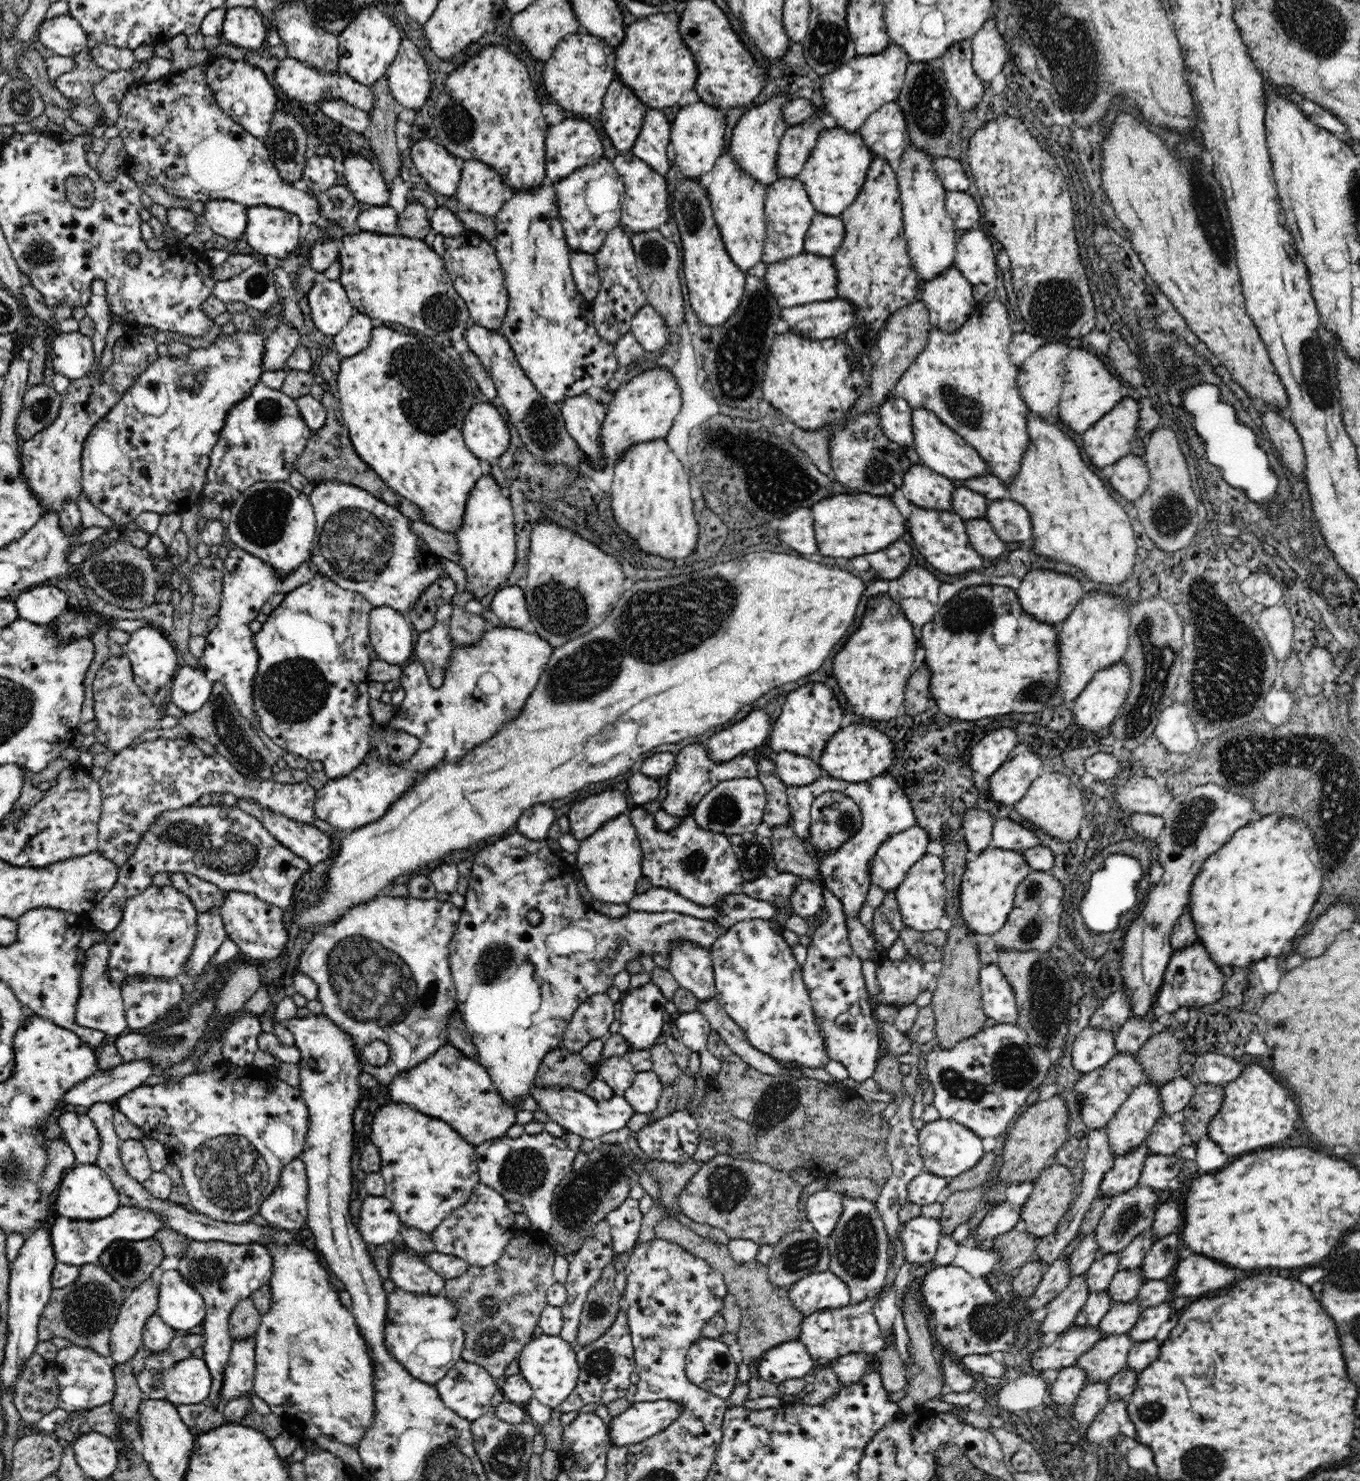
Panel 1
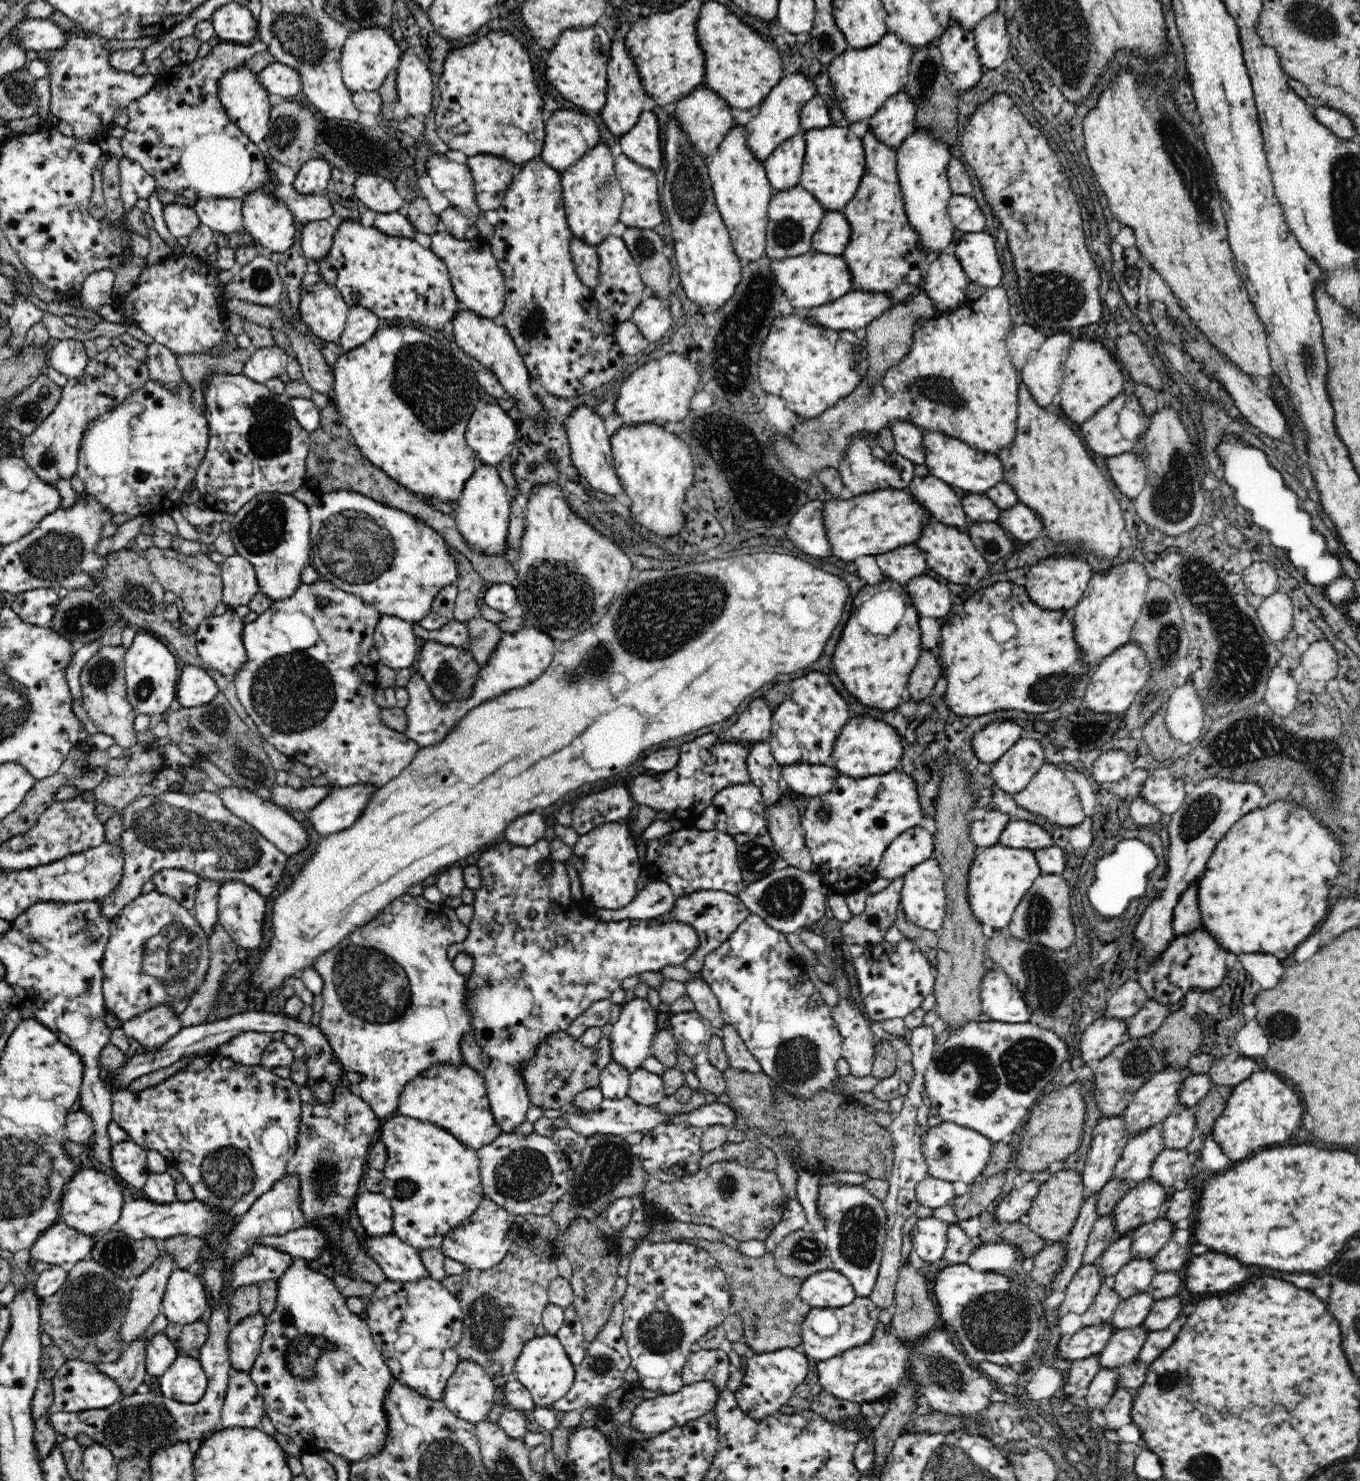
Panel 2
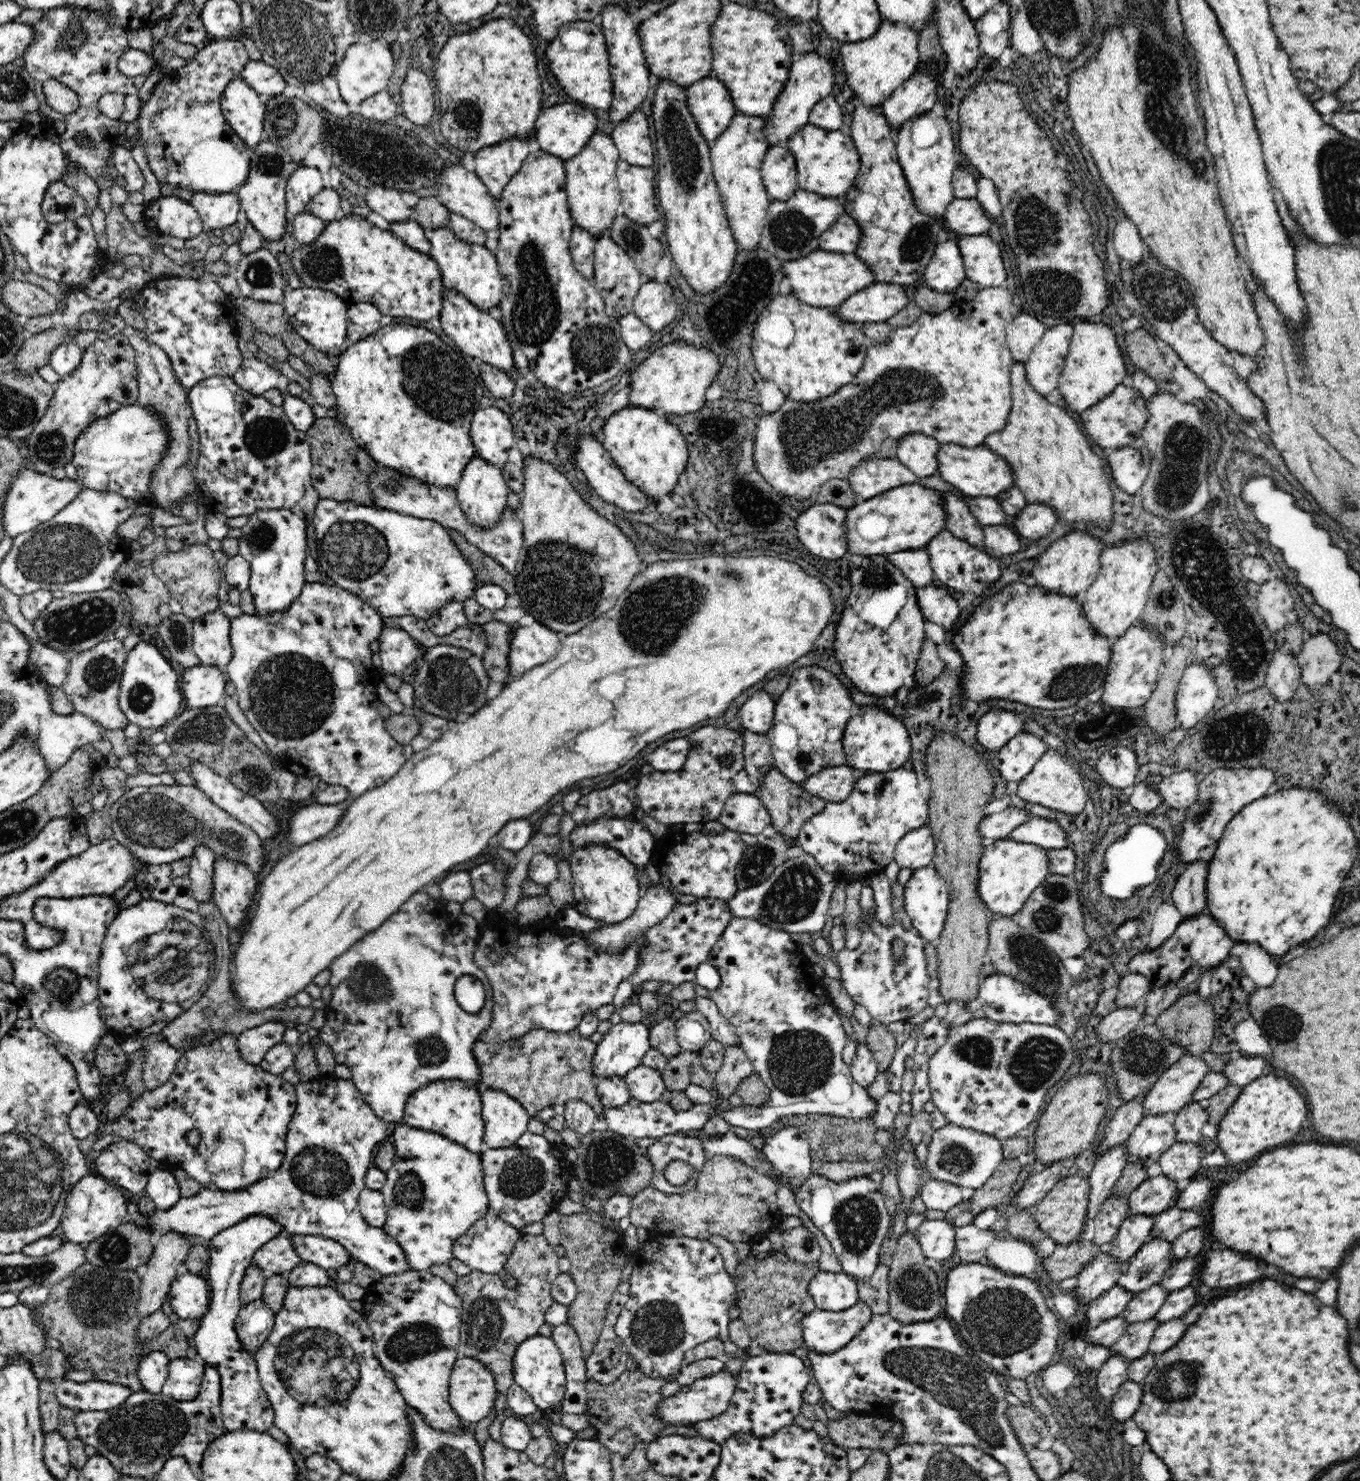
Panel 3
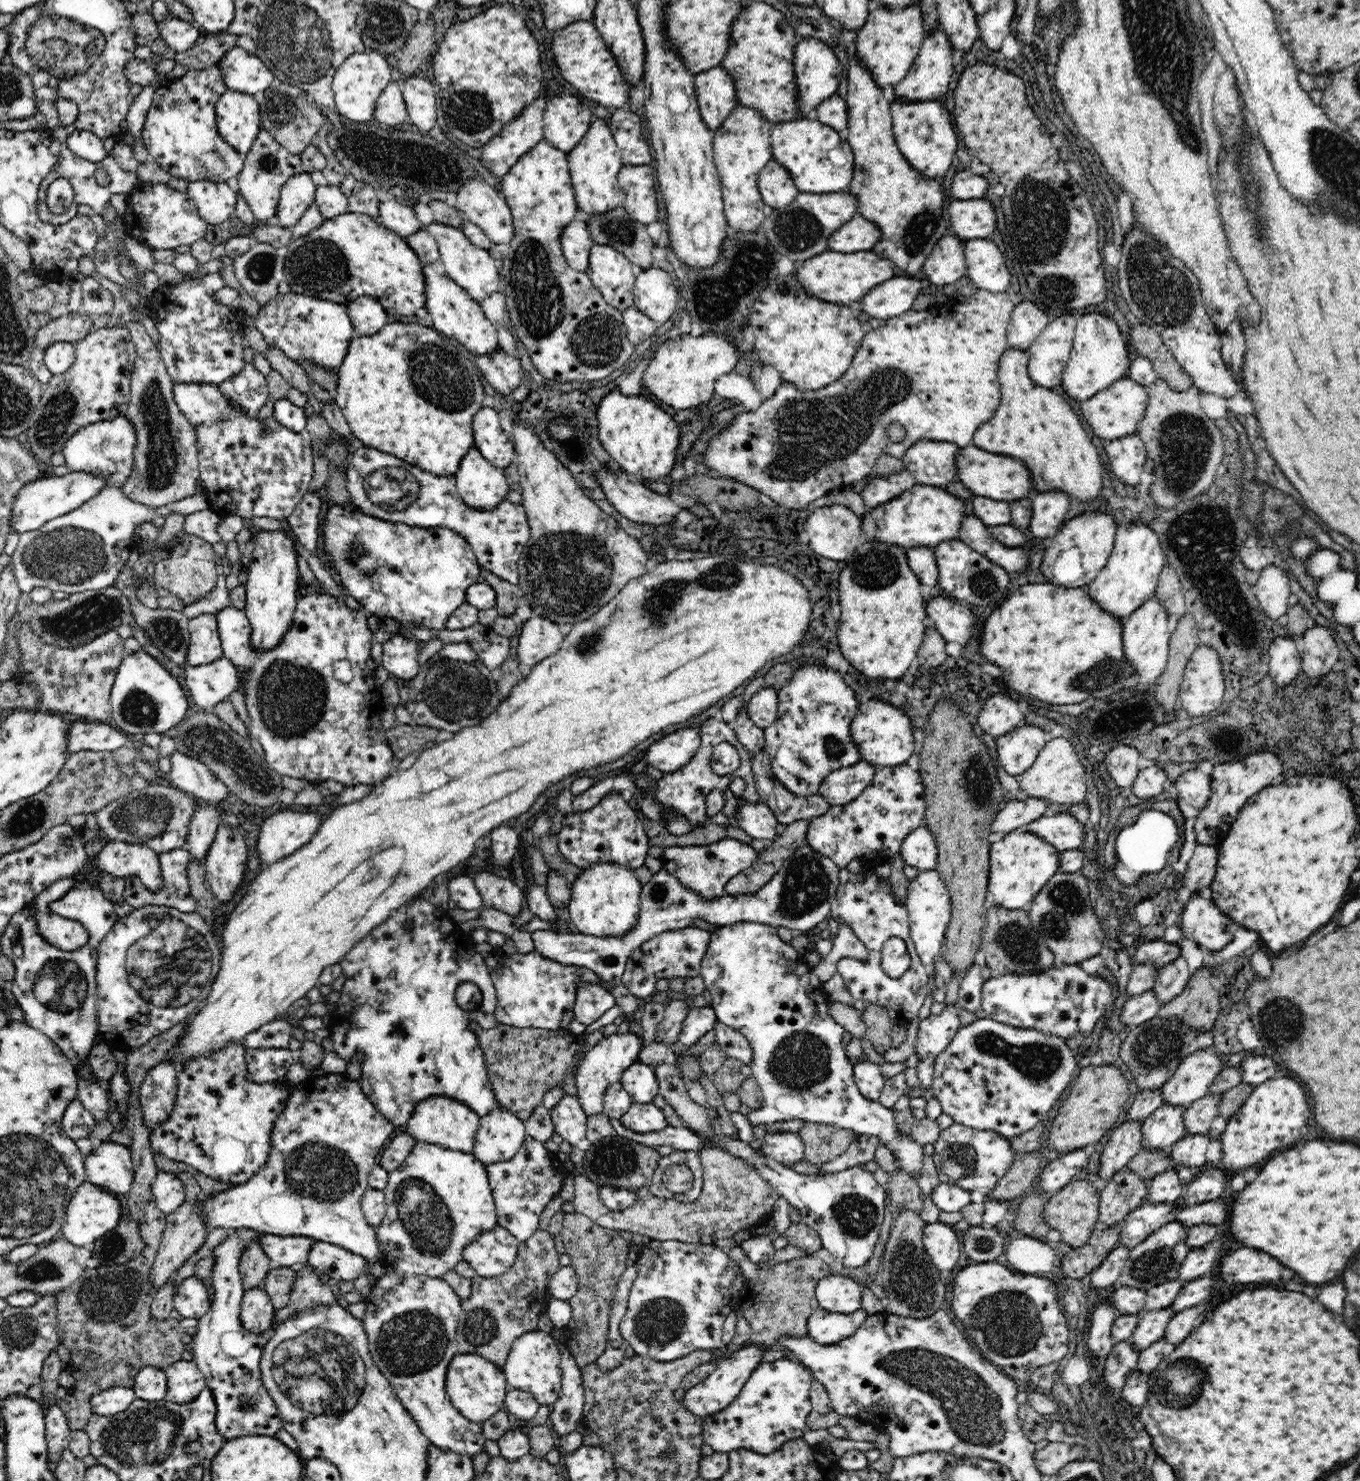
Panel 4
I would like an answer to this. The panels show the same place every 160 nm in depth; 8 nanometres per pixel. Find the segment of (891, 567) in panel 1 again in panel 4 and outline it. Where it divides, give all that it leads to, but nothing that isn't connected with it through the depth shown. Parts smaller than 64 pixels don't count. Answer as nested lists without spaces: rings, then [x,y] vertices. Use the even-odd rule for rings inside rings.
[[[907,547],[905,553],[910,568],[919,577],[925,590],[939,583],[939,570],[934,547]]]

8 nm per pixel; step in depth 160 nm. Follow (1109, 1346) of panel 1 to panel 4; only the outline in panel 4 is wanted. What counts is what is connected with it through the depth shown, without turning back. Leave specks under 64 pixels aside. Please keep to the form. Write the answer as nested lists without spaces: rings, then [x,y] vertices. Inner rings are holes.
[[[1171,1306],[1160,1310],[1142,1311],[1138,1314],[1139,1321],[1134,1334],[1128,1341],[1133,1342],[1133,1345],[1140,1351],[1148,1348],[1165,1336],[1166,1327],[1175,1314]]]

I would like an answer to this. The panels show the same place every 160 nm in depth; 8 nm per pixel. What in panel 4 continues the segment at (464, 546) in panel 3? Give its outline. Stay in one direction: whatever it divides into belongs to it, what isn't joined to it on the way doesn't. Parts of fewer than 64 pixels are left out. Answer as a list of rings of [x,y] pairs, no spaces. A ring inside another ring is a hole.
[[[481,570],[480,579],[490,585],[496,591],[494,608],[500,617],[510,617],[518,608],[520,599],[524,596],[523,590],[519,585],[513,585],[508,581],[498,578],[492,572]]]

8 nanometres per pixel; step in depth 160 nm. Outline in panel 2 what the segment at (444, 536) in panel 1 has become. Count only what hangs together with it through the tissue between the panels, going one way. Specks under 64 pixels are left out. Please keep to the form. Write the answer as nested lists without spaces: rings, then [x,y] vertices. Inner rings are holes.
[[[451,547],[451,552],[456,564],[459,565],[459,579],[455,582],[459,593],[453,608],[453,616],[460,622],[470,622],[472,619],[482,617],[479,609],[482,603],[480,590],[487,584],[478,575],[478,571],[474,570],[470,560],[466,559],[466,555],[462,555],[454,547]]]

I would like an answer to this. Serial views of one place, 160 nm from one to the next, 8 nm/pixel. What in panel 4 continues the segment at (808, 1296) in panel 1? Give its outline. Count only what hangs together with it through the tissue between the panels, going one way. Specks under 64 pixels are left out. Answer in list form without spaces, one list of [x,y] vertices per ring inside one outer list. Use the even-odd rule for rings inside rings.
[[[832,1274],[817,1283],[815,1295],[819,1306],[828,1312],[850,1314],[861,1308],[862,1289],[860,1283]]]

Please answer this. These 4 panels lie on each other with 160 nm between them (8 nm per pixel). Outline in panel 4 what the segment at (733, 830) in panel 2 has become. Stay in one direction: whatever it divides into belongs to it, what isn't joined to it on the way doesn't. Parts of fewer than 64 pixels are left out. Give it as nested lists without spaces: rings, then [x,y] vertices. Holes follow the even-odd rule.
[[[767,804],[742,805],[737,810],[737,822],[754,839],[772,842],[778,836],[778,819]]]

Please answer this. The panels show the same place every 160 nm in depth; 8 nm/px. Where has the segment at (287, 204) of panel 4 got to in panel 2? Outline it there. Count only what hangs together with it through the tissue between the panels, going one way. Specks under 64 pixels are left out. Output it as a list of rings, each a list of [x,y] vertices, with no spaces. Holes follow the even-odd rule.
[[[324,159],[307,160],[297,173],[293,188],[302,196],[324,194],[331,172],[332,167]]]

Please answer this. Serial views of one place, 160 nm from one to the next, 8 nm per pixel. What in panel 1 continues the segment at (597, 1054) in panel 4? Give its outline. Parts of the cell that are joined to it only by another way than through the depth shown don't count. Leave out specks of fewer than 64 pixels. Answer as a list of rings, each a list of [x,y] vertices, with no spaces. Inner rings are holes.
[[[650,982],[642,988],[631,990],[627,996],[621,1000],[621,1015],[619,1033],[628,1041],[630,1051],[641,1051],[650,1049],[656,1045],[666,1035],[666,999],[662,995],[662,991]]]

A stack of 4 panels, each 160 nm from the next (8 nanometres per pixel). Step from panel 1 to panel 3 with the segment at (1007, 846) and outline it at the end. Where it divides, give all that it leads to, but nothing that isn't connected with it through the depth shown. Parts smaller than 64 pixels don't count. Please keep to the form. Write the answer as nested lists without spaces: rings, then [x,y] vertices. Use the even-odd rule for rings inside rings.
[[[1032,816],[1024,825],[1018,826],[1009,837],[1012,840],[1037,844],[1048,850],[1060,850],[1068,846],[1068,834],[1058,819]]]

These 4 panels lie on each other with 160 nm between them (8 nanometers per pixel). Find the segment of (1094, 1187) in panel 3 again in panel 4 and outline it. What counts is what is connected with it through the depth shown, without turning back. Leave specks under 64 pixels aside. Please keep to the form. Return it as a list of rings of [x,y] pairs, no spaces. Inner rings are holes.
[[[1126,1120],[1112,1132],[1100,1158],[1100,1178],[1109,1180],[1123,1170],[1144,1148],[1142,1120]]]

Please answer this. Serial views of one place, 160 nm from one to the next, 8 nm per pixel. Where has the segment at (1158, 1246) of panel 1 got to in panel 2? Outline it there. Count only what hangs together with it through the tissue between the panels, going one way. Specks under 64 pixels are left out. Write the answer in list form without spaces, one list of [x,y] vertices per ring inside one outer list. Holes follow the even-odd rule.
[[[1176,1228],[1168,1242],[1151,1258],[1156,1273],[1183,1271],[1190,1260],[1192,1242],[1190,1230]]]

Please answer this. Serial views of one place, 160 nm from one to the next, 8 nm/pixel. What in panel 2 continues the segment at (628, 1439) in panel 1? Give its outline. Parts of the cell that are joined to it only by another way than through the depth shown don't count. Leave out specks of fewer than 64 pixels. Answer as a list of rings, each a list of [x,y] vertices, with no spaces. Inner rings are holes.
[[[700,1380],[694,1384],[682,1385],[678,1392],[664,1393],[653,1399],[644,1399],[632,1416],[631,1426],[640,1432],[657,1435],[668,1429],[685,1428],[692,1421],[703,1420],[706,1414],[715,1412],[720,1390],[710,1380]]]

